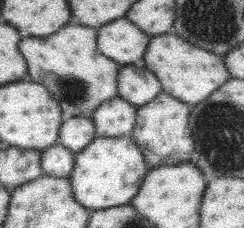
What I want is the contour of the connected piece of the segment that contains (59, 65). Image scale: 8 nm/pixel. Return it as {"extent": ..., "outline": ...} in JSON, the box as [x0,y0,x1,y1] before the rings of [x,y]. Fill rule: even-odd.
{"extent":[19,23,120,121],"outline":[[[68,23],[57,33],[47,37],[27,37],[19,43],[31,79],[49,89],[62,109],[62,121],[72,117],[88,117],[106,101],[118,95],[120,65],[105,57],[97,49],[97,30],[84,25]],[[69,25],[69,27],[67,27]]]}

